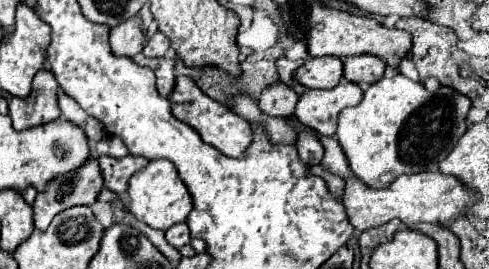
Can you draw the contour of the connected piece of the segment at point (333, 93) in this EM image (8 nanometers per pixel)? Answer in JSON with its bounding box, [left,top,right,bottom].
[295,80,363,136]

